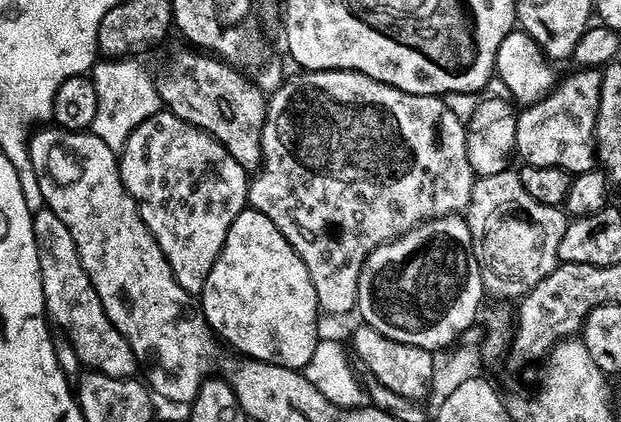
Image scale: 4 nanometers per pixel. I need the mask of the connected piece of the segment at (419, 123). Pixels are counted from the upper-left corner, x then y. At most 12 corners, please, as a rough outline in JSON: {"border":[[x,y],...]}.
{"border":[[361,72],[267,97],[248,204],[356,307],[378,246],[467,209],[465,121]]}

